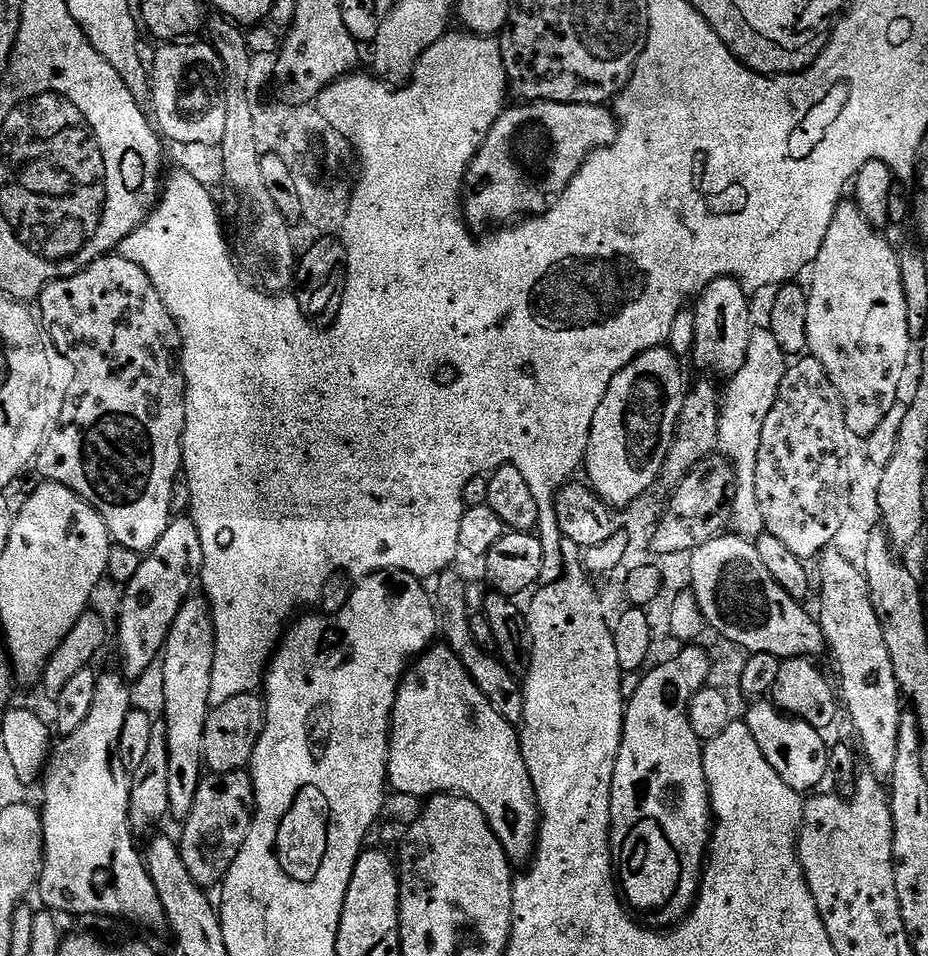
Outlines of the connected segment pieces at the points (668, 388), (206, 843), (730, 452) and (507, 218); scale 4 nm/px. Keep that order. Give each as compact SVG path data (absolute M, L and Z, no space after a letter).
M651 348L630 361L610 382L610 390L606 398L602 398L598 414L594 414L586 457L587 483L605 504L632 504L655 486L656 479L659 481L663 477L664 463L670 454L672 443L676 440L676 430L680 427L680 415L686 395L684 372L680 369L680 364L681 357L674 355L671 348Z
M247 771L217 772L203 777L198 786L198 794L194 794L194 810L190 810L187 820L183 821L184 833L178 836L182 863L190 870L190 878L201 888L208 890L219 885L224 875L230 870L238 850L246 842L246 834L252 825L252 815L256 812L256 791L251 775Z
M754 330L747 348L746 362L742 370L731 377L721 405L718 448L730 463L733 464L735 460L752 460L752 468L757 468L762 427L777 400L778 386L787 372L787 365L787 353L775 341L772 332Z
M549 100L520 102L517 105L517 108L509 107L497 118L490 134L486 134L486 142L478 145L468 164L462 207L464 219L473 229L483 224L504 226L517 218L531 218L548 211L566 191L568 183L577 176L588 157L599 148L615 142L618 125L611 107L602 104L559 104Z

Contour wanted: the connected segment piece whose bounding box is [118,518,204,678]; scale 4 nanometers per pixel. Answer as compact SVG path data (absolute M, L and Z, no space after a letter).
M191 518L173 519L152 551L141 560L144 561L137 566L128 589L123 589L118 615L120 656L124 659L122 672L128 678L139 677L161 659L174 618L178 618L178 610L182 610L185 600L193 595L192 583L197 583L204 567L198 526Z

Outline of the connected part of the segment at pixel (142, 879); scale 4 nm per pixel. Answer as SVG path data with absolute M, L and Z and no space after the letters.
M119 671L100 672L97 675L97 686L94 690L94 702L91 703L90 712L86 715L86 720L69 736L63 737L51 749L47 760L47 767L43 771L42 785L44 784L44 804L42 803L42 826L44 827L44 865L40 867L40 879L38 881L38 890L40 888L40 900L45 909L53 913L73 912L76 916L121 916L124 920L137 920L140 924L145 924L154 931L165 931L168 928L168 919L166 910L162 910L162 898L158 898L158 890L154 890L154 882L144 865L144 858L141 849L136 849L136 844L132 841L134 829L132 819L128 817L130 810L130 794L132 785L130 783L129 773L118 766L116 755L118 754L118 738L122 738L122 726L126 723L126 714L133 711L131 702L132 689L129 681L125 679Z

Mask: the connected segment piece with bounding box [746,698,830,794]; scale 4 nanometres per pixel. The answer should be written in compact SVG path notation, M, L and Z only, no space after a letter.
M764 698L757 699L748 705L750 706L746 723L750 734L754 734L754 742L758 742L758 750L762 750L766 762L774 766L778 778L782 778L786 786L790 786L795 792L808 794L816 790L811 790L811 788L816 788L823 780L829 779L830 744L829 741L824 741L825 733L821 729L810 726L805 720L797 720L787 714L782 714L775 703Z

